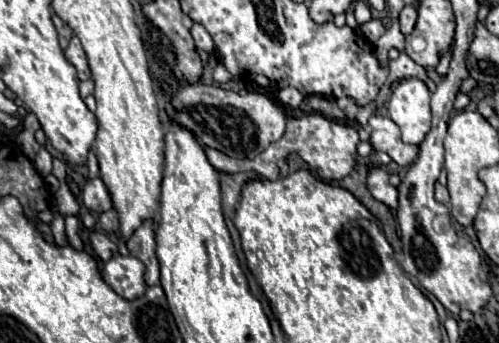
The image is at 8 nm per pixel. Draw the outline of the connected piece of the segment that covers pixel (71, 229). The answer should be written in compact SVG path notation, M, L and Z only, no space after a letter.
M66 217L66 235L68 235L70 245L72 245L76 251L82 251L82 249L84 249L84 243L82 243L80 237L78 237L78 219L76 219L76 217Z

